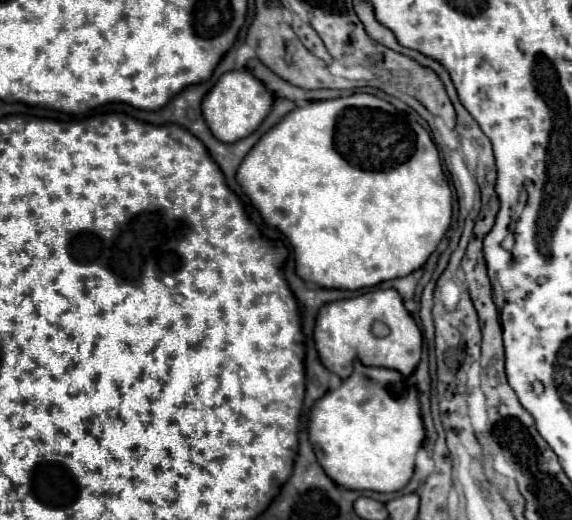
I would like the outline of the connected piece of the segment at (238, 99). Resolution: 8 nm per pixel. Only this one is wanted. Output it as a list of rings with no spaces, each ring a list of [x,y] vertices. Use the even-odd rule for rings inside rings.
[[[228,71],[202,99],[202,115],[218,141],[234,143],[248,137],[272,109],[272,93],[250,71]]]

